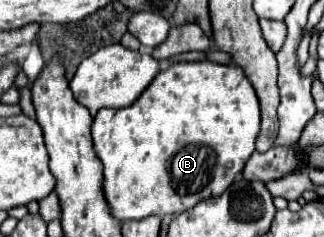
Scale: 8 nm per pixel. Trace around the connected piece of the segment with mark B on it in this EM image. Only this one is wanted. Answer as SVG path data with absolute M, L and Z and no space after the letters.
M195 61L195 63L173 63L167 67L167 71L161 71L155 81L143 91L143 95L129 107L121 109L99 109L97 117L93 119L91 125L91 139L93 139L93 149L103 163L103 195L107 199L107 205L111 209L111 215L119 221L129 221L129 219L143 219L149 215L169 215L169 213L183 213L191 209L195 203L217 197L221 195L235 179L235 175L245 167L247 159L255 151L255 137L259 133L259 101L255 95L255 89L249 85L245 73L237 65L219 65L213 61Z

